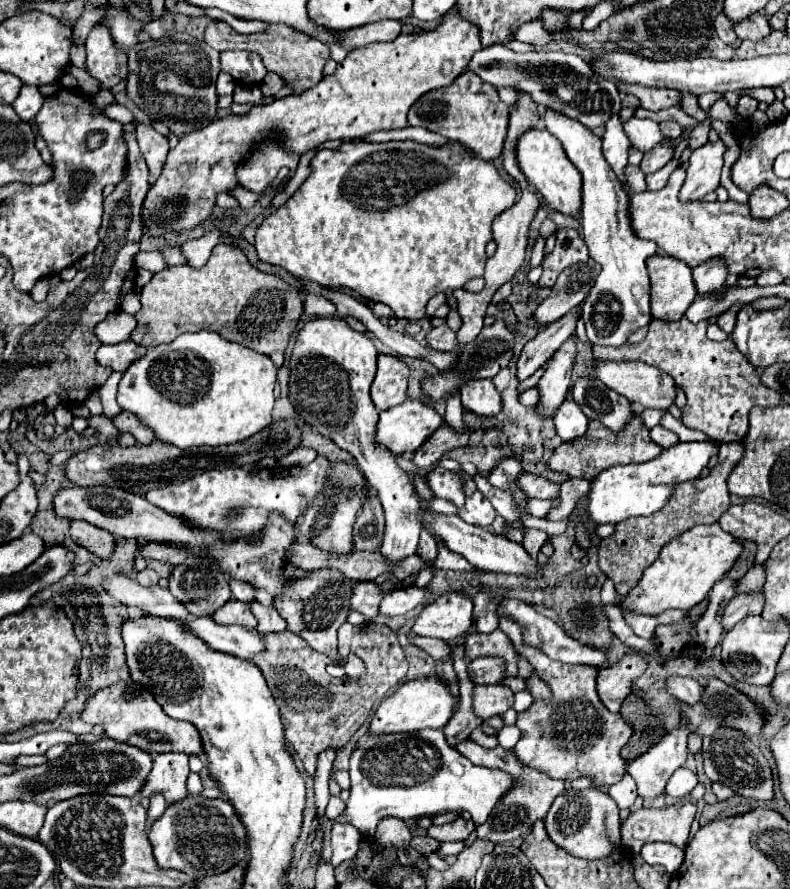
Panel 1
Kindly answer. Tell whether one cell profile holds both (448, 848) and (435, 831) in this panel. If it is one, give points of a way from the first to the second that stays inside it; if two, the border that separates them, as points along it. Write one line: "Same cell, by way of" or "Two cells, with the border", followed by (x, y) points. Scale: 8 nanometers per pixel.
Two cells, with the border (441, 843), (451, 841), (465, 841), (472, 833), (475, 832)

